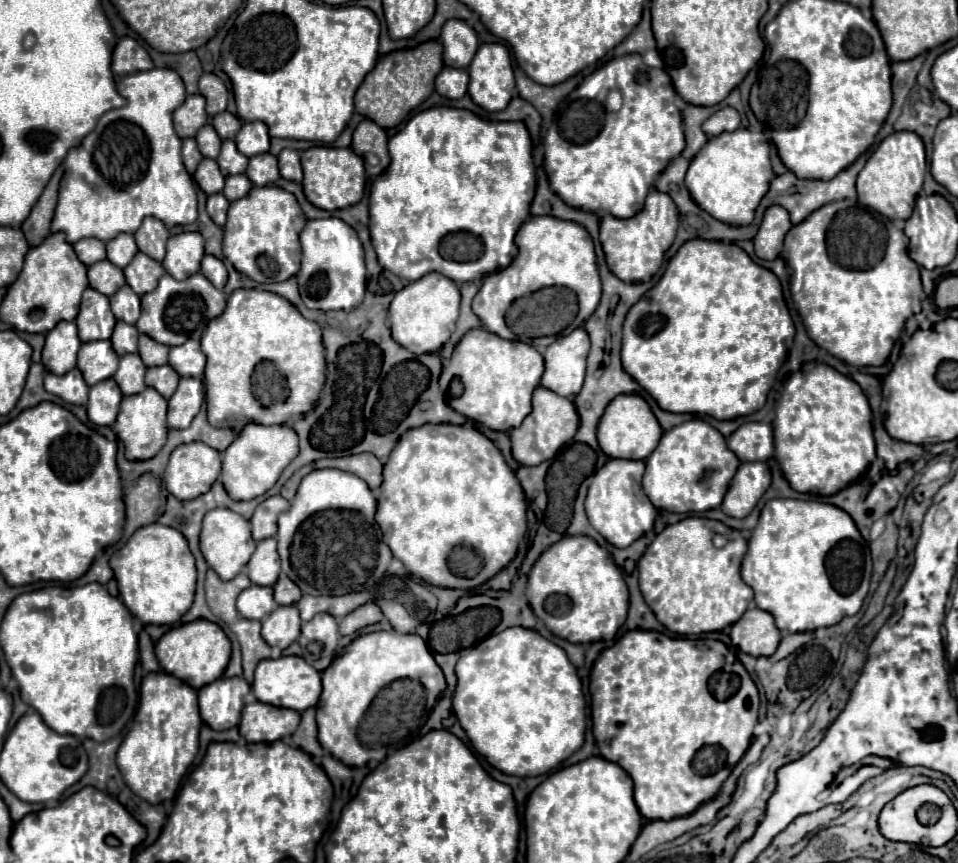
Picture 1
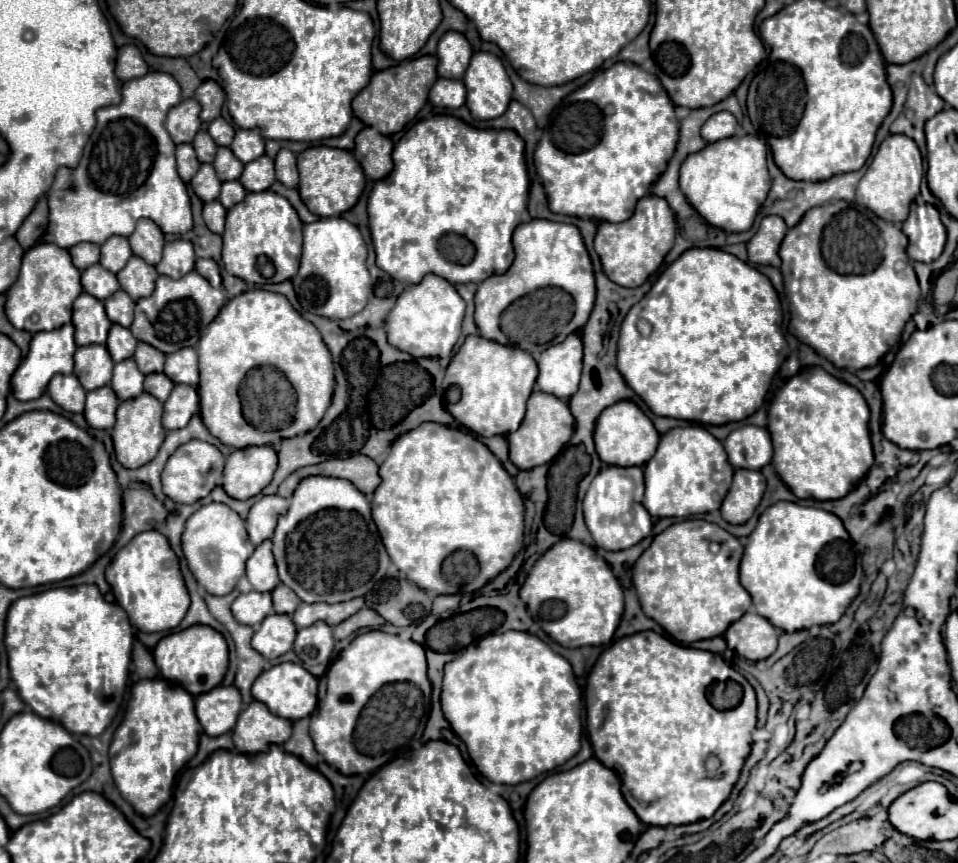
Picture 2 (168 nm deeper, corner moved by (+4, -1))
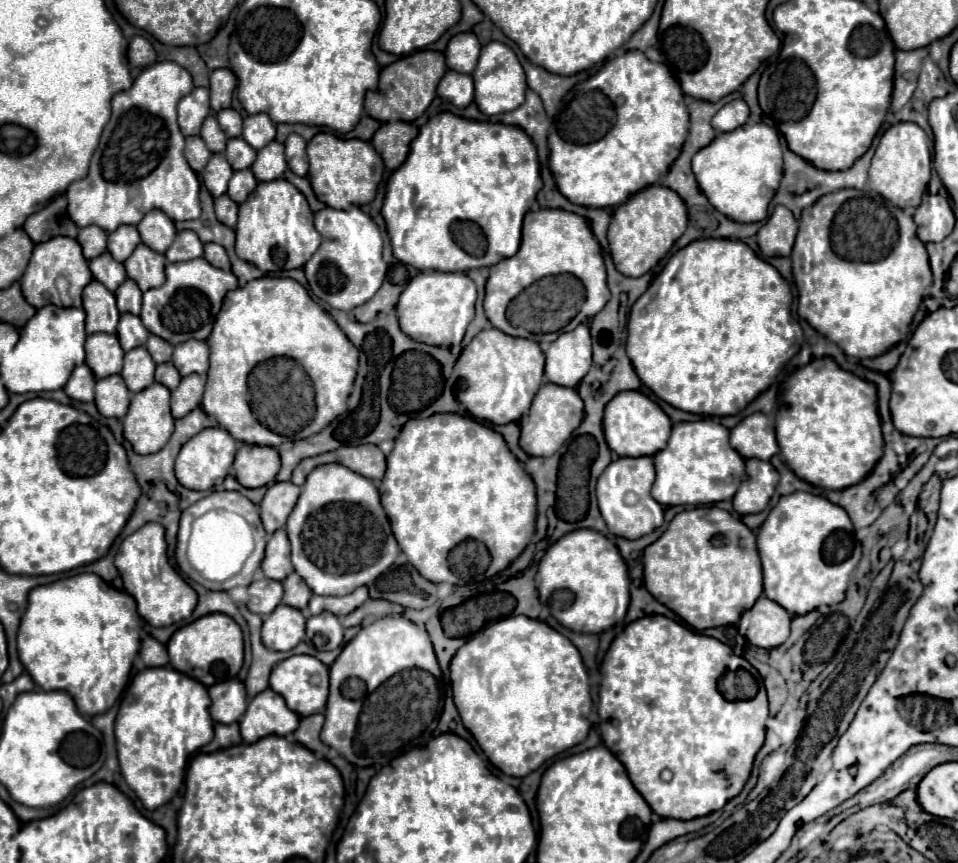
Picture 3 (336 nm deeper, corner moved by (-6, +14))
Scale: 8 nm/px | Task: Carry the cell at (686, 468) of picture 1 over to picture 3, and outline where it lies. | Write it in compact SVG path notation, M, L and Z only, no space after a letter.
M712 417L676 423L666 449L658 451L652 459L656 467L652 497L664 507L706 505L732 499L746 477L744 457L740 457L740 453L730 447L728 429Z

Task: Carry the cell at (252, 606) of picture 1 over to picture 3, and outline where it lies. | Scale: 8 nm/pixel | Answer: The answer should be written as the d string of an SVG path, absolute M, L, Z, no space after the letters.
M260 579L260 581L252 581L248 585L248 595L250 599L246 601L246 607L252 613L258 615L268 615L272 613L280 601L282 601L282 583L274 581L274 579Z

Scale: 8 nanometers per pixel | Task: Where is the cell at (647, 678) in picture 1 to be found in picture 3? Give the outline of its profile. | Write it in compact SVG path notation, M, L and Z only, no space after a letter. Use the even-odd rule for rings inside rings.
M648 615L642 617L638 621L632 621L630 625L626 625L626 629L612 641L608 653L604 655L604 661L600 665L600 673L604 675L604 691L602 691L602 681L600 681L600 701L598 701L598 715L600 715L600 735L604 745L620 759L620 763L626 767L630 781L634 783L634 787L638 789L638 793L648 801L650 809L660 815L660 817L670 817L670 819L694 819L694 817L702 817L708 815L712 811L718 811L724 807L724 803L732 797L736 797L744 783L750 777L752 771L752 761L754 755L758 753L758 749L764 743L764 723L768 719L768 698L762 678L759 672L743 657L734 654L731 647L720 643L714 637L706 637L702 633L696 633L688 627L682 627L680 623L664 617L664 615ZM737 669L746 669L758 682L759 690L754 699L748 701L726 701L720 691L718 691L718 681L728 671L736 671ZM662 769L670 769L674 773L674 777L666 783L660 779L660 771Z

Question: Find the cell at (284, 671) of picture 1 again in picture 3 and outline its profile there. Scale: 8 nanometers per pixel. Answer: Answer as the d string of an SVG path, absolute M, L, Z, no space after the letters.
M292 655L292 657L280 661L276 665L276 669L272 669L270 689L280 693L284 697L286 705L300 717L318 713L324 709L326 697L328 697L328 667L312 655Z

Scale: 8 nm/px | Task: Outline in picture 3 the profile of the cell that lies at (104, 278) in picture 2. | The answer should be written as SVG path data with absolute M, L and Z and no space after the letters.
M108 251L90 261L90 271L92 271L94 279L100 281L110 291L116 291L126 279L124 265L120 261L116 261Z

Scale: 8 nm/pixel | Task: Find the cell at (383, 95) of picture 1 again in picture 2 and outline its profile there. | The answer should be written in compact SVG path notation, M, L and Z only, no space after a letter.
M420 56L414 60L404 60L388 70L374 72L370 84L354 98L352 110L356 118L360 118L364 126L376 128L384 136L392 136L400 132L410 120L416 118L416 114L426 104L428 90L438 78L436 68L438 68L438 60L434 56Z

